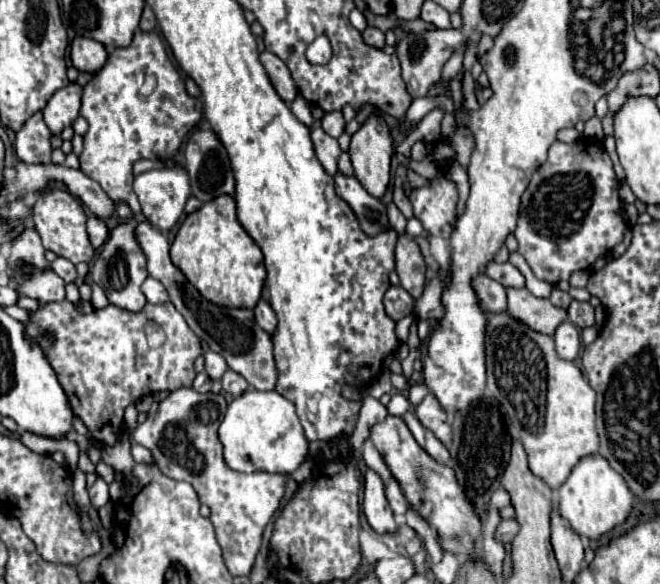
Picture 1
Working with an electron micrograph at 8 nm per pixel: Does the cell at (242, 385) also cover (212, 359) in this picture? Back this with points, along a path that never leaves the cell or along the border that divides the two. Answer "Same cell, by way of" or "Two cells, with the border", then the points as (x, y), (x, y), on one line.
Two cells, with the border (218, 383), (220, 379), (223, 377), (223, 374), (225, 374), (225, 372), (229, 369)

